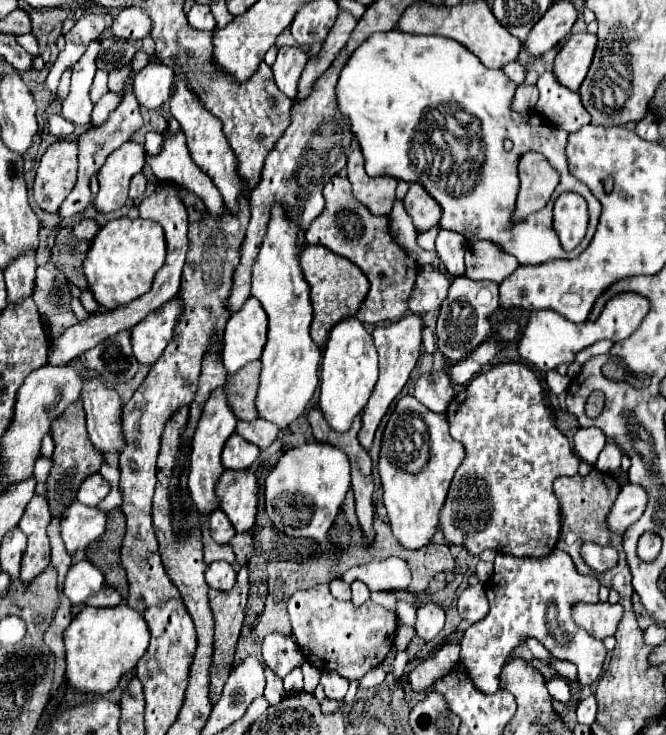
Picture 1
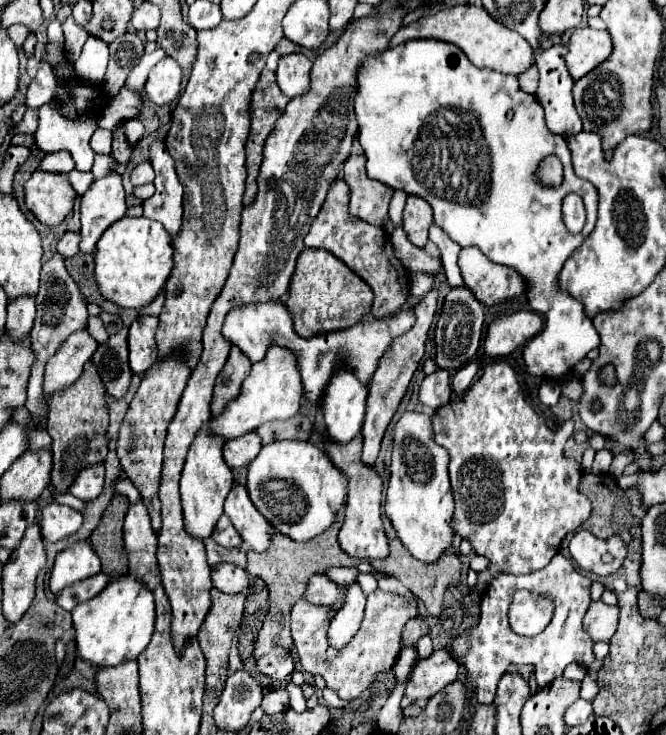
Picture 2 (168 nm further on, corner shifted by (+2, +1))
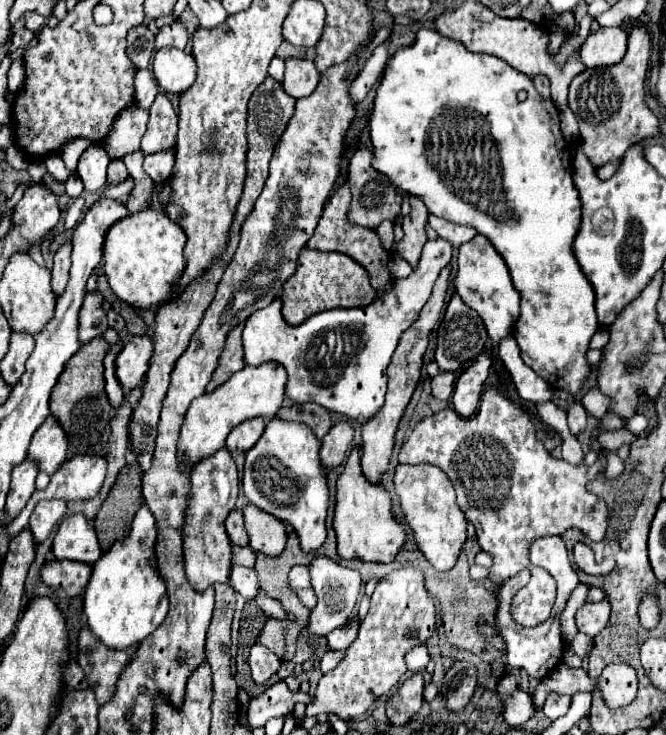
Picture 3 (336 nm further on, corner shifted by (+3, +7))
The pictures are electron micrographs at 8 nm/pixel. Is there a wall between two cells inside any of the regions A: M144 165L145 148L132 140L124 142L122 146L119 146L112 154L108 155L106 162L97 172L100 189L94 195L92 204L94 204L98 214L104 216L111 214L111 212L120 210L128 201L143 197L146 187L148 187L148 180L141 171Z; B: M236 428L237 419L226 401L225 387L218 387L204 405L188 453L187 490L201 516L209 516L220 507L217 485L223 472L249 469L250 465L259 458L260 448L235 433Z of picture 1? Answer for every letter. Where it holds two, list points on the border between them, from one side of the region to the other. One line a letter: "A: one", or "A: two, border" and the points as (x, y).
A: two, border (141, 171), (129, 182), (128, 198), (130, 200)
B: two, border (235, 433), (224, 443), (221, 451), (220, 461), (225, 469)

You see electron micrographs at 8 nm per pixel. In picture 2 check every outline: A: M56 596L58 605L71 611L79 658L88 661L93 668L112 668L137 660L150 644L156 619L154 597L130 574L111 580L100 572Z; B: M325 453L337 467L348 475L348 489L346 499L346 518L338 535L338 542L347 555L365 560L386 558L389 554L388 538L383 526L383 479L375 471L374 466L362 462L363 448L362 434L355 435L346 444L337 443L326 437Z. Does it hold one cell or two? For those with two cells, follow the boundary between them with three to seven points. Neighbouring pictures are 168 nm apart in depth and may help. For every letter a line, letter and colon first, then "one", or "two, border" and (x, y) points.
A: two, border (111, 580), (97, 595), (81, 602), (71, 611)
B: one

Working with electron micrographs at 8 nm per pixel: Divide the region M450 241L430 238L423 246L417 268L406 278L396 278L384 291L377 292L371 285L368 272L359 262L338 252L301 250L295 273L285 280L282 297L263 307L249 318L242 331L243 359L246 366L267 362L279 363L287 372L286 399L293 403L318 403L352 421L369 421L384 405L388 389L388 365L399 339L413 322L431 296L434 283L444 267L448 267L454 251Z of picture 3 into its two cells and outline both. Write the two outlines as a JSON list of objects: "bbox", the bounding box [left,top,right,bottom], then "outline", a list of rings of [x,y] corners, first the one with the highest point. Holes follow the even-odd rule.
[{"bbox":[242,237,454,421],"outline":[[[440,237],[430,238],[423,246],[417,268],[406,278],[396,278],[384,291],[378,292],[375,300],[364,307],[328,309],[320,311],[297,326],[289,325],[282,317],[281,298],[263,307],[249,318],[242,331],[243,359],[246,366],[258,366],[267,362],[279,363],[287,372],[286,399],[293,403],[318,403],[328,411],[334,411],[352,421],[369,421],[378,415],[384,405],[386,389],[388,389],[388,365],[399,339],[413,322],[418,319],[419,312],[431,296],[434,283],[444,267],[448,267],[454,251],[450,241]]]},{"bbox":[282,246,377,326],"outline":[[[305,246],[299,254],[295,273],[283,284],[282,317],[287,324],[297,326],[320,311],[370,305],[377,295],[368,272],[359,262],[343,253],[323,252]]]}]

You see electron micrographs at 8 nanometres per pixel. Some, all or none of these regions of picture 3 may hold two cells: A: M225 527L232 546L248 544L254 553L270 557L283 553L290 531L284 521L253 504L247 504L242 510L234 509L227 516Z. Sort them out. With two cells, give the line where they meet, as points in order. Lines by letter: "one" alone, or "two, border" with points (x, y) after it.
A: two, border (242, 510), (244, 527), (248, 543)

